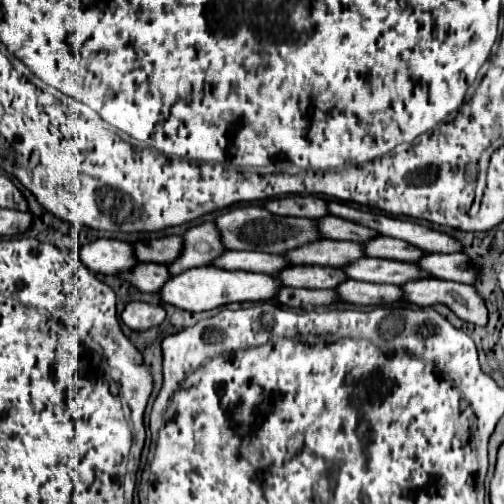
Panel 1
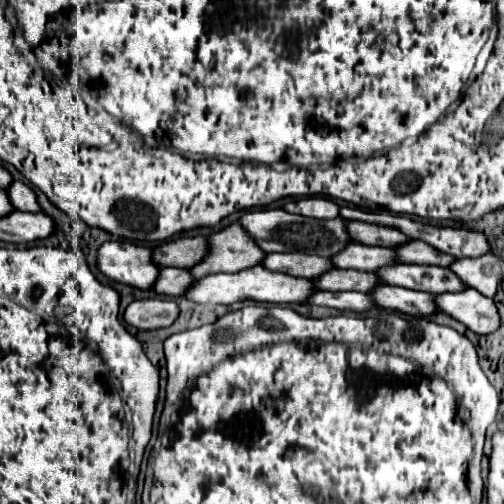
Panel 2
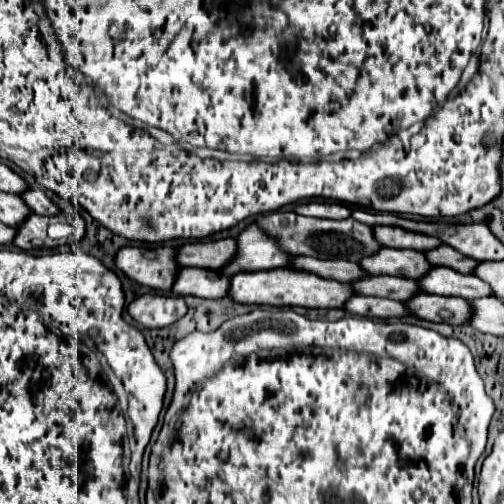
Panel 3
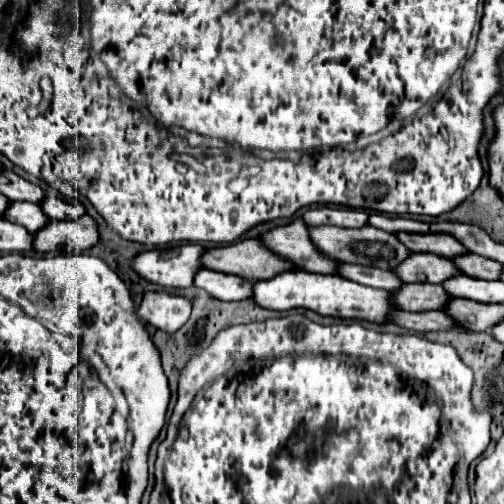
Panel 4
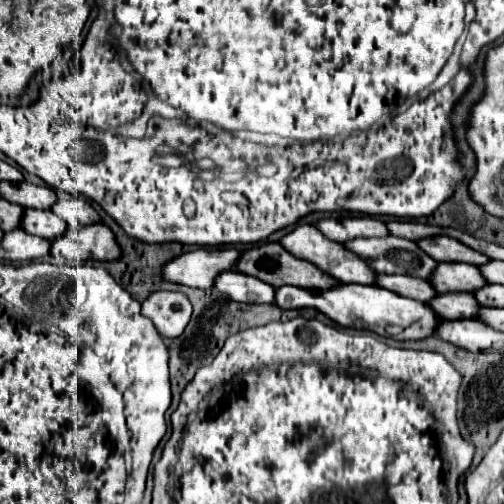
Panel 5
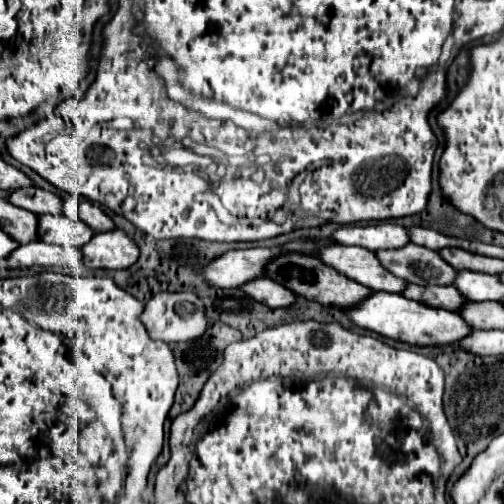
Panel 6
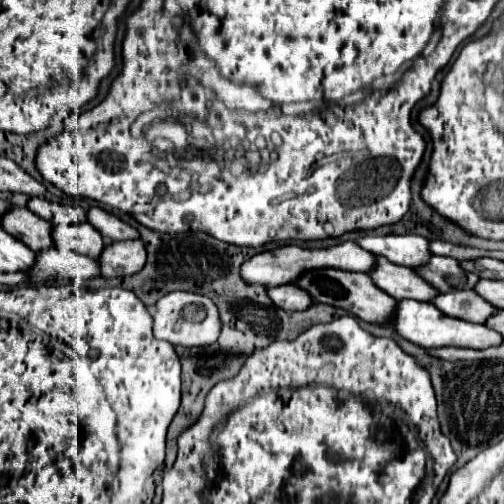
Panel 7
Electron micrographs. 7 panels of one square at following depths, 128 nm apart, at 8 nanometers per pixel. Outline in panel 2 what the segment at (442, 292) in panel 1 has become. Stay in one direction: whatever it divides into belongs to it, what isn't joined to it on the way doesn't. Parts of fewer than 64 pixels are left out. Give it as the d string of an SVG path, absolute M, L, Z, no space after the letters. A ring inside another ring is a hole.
M474 288L456 294L440 294L436 296L436 304L442 312L450 314L476 334L490 334L500 328L500 314L494 300L482 296Z

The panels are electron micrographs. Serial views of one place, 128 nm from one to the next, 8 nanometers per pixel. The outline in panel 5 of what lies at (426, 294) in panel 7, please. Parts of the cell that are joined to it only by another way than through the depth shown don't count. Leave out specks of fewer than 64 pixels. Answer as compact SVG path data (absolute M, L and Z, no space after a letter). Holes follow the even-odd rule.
M308 224L298 226L294 232L286 234L280 242L282 242L282 246L284 246L290 254L294 254L296 258L304 258L304 260L308 260L308 262L320 266L326 274L334 276L336 280L340 280L340 282L344 282L344 284L346 284L346 282L348 282L348 284L372 284L372 286L376 284L376 276L378 276L378 274L376 274L376 270L372 270L372 268L368 266L368 262L366 262L362 256L358 256L358 254L354 254L352 250L344 248L344 244L326 238L316 226L308 226Z

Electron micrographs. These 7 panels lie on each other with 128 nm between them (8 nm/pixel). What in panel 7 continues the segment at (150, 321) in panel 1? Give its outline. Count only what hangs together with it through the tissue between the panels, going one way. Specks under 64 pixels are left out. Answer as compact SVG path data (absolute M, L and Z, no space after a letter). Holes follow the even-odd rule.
M170 292L168 296L162 296L156 304L158 312L154 316L154 336L160 340L166 340L174 346L210 346L220 336L220 314L216 304L202 294L192 292Z

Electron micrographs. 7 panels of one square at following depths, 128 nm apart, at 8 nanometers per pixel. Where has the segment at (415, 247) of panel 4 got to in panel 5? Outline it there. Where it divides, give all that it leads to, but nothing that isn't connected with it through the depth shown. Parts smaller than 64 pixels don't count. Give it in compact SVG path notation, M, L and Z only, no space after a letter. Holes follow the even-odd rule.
M438 236L438 238L424 238L418 242L418 246L432 256L436 262L466 262L472 266L484 266L490 262L488 256L460 244L454 238Z

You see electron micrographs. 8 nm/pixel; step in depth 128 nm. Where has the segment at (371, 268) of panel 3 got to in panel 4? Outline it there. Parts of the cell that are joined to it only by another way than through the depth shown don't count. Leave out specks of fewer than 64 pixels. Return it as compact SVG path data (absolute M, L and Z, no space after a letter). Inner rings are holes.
M412 254L408 260L396 266L396 274L412 284L412 282L428 282L428 284L442 284L454 276L460 276L460 268L452 264L454 260L436 256L436 254Z

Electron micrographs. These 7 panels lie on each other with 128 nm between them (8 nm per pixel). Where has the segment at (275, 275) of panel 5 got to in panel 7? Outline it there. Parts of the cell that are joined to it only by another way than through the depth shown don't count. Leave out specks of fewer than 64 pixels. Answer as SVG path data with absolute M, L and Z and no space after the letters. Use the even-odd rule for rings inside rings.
M334 268L328 270L312 270L312 272L304 272L304 276L300 276L300 280L296 282L300 288L304 288L314 302L322 302L322 304L330 304L336 308L342 308L346 312L350 312L352 316L370 322L370 324L388 324L394 318L394 312L398 308L398 302L384 294L368 274L354 274L354 272L338 272Z

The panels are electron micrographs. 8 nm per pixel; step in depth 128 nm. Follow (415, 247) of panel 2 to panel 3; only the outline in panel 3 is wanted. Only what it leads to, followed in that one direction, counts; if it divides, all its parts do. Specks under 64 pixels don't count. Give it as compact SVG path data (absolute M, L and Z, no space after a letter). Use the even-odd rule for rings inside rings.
M446 244L440 246L440 248L434 248L434 250L430 250L430 252L426 252L426 256L428 256L428 260L430 260L434 266L448 266L448 268L458 270L458 272L462 272L462 274L474 274L476 266L480 264L480 262L476 262L476 260L460 254L458 250L446 246Z

